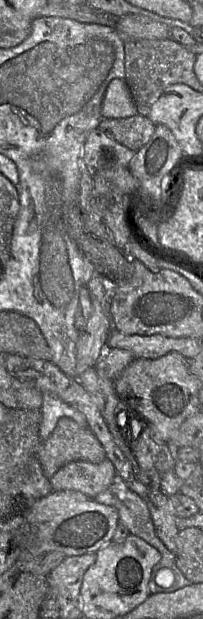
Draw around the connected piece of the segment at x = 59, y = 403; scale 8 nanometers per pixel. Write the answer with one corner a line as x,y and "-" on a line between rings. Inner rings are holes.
43,393
40,412
42,416
40,438
42,441
50,436
58,420
63,417
70,418
80,426
88,428
87,420
81,412
50,393

